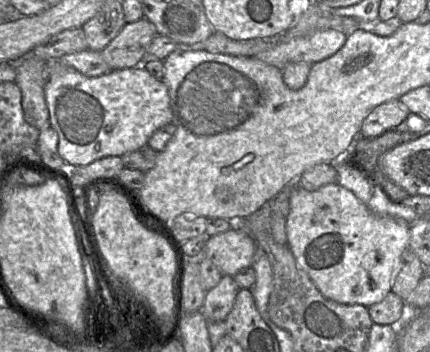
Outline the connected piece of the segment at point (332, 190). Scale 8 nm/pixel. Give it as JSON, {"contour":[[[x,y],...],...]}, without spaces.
{"contour":[[[338,182],[315,191],[292,184],[286,217],[287,246],[297,264],[326,298],[370,307],[391,292],[402,253],[409,248],[410,224],[372,212]]]}

